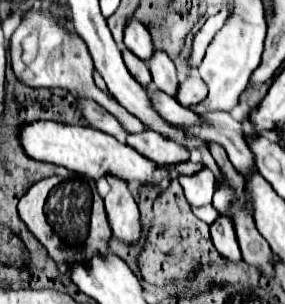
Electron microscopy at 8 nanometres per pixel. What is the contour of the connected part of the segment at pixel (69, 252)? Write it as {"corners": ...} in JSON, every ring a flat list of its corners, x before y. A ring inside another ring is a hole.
{"corners":[[82,174,42,178,20,198,18,212,28,230,46,246,60,268,66,268,66,262,86,262,94,254,108,254,112,230,106,220,104,200,96,184,92,182,90,188,90,178]]}

